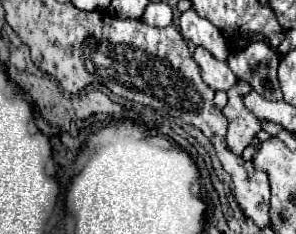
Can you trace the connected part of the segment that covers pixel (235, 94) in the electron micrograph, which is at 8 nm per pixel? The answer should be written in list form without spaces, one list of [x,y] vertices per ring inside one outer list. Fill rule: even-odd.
[[[237,79],[237,83],[227,91],[227,105],[223,107],[223,115],[229,119],[227,141],[233,141],[233,153],[241,155],[249,141],[263,129],[261,119],[257,119],[243,105],[243,97],[251,93],[251,85],[247,81]]]

